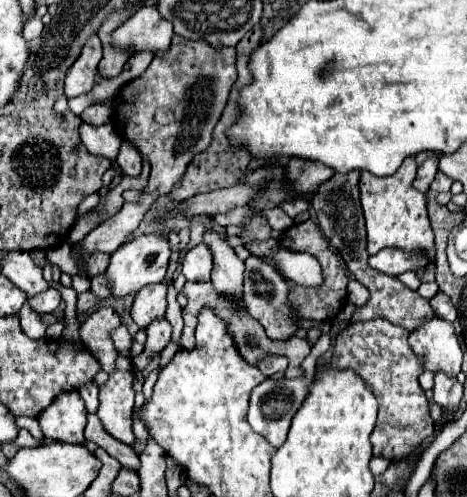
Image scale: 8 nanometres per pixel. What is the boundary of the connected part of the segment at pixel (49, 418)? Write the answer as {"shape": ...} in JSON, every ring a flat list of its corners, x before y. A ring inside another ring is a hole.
{"shape":[[79,392,61,394,45,412,39,416,41,430,49,440,65,442,87,442,83,436,87,422,87,408]]}

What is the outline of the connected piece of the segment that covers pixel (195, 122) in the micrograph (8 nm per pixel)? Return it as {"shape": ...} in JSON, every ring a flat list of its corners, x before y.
{"shape":[[175,34,169,50,157,52,145,74,125,84,117,96,113,96,113,122,151,162,151,174,143,188,143,196,137,202,125,202,115,216,107,218,99,228,87,234,83,242,75,244,75,258,95,250,117,250,139,226,145,212,181,180,191,158,209,146,213,128,221,118,235,80,235,48,213,48,205,42,185,40]]}

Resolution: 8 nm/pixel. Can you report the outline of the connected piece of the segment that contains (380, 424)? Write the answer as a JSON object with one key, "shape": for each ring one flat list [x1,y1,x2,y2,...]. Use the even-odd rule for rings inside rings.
{"shape":[[385,320,351,322,337,336,333,356,327,362,327,366,335,370,351,368,371,386,373,396,379,402,379,416,371,434,373,454,387,460,401,460,409,456,425,438,433,434,429,404,417,380,423,372,423,366,421,360,415,358,413,350,409,350,407,336,409,332,405,328]]}

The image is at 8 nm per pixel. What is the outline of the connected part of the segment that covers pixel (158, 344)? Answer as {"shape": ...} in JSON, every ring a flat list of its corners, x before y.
{"shape":[[161,318,161,322,153,322,153,326,147,328,145,348,139,356,133,358,133,366,137,370,143,370,153,358,157,358,163,352,169,340,171,340,171,324,165,318]]}

